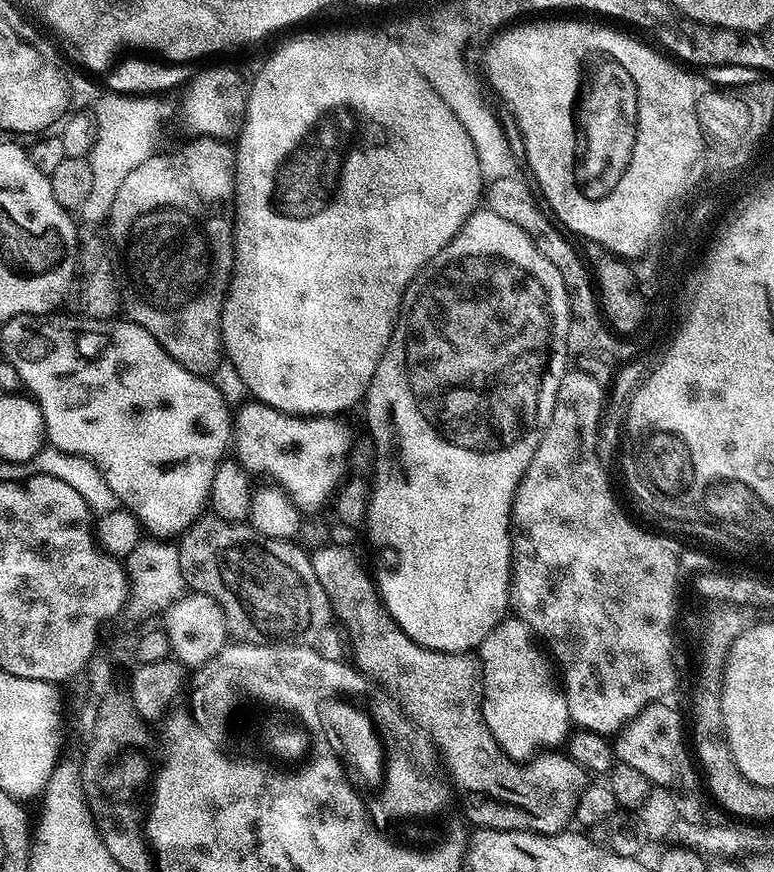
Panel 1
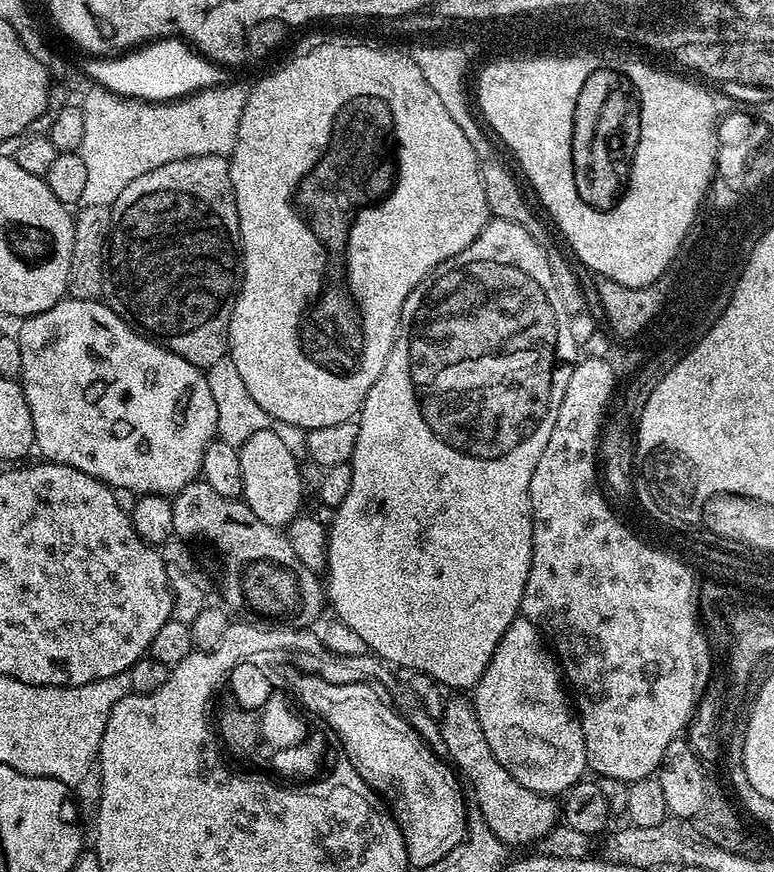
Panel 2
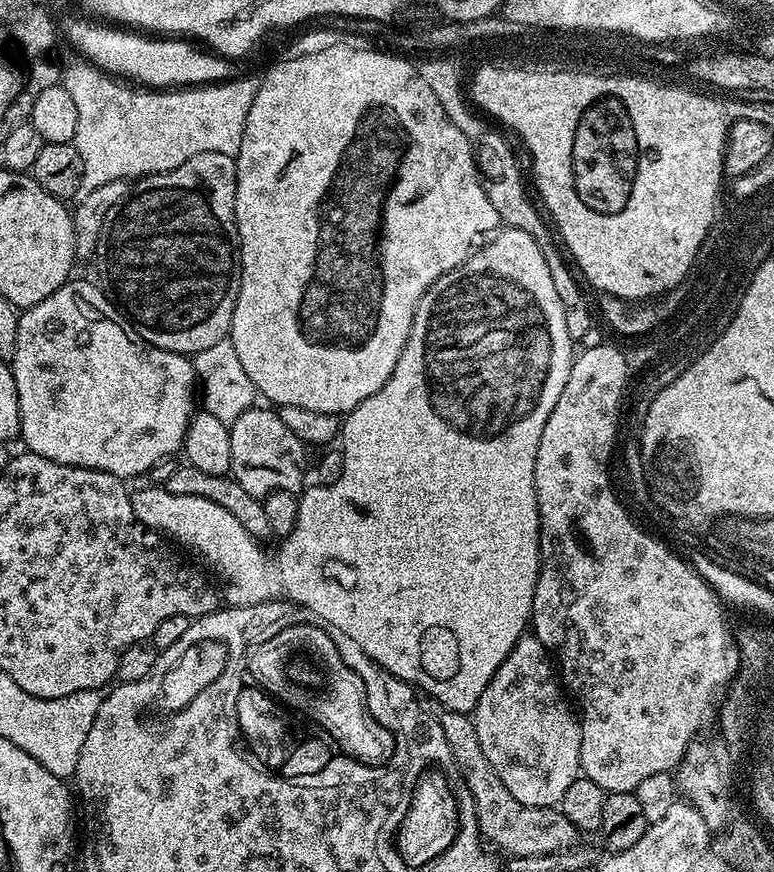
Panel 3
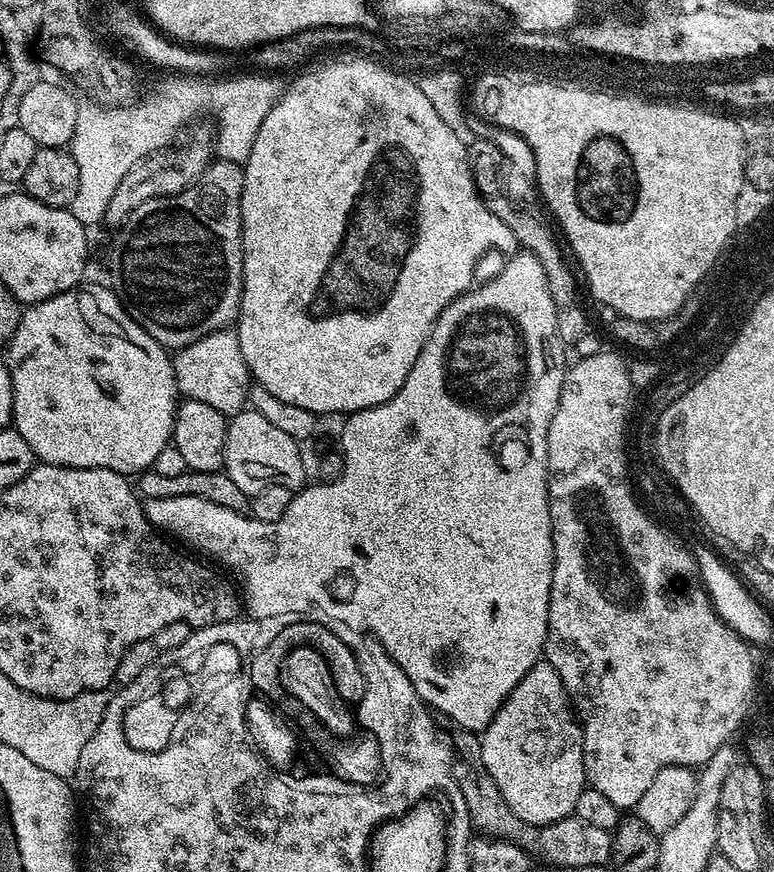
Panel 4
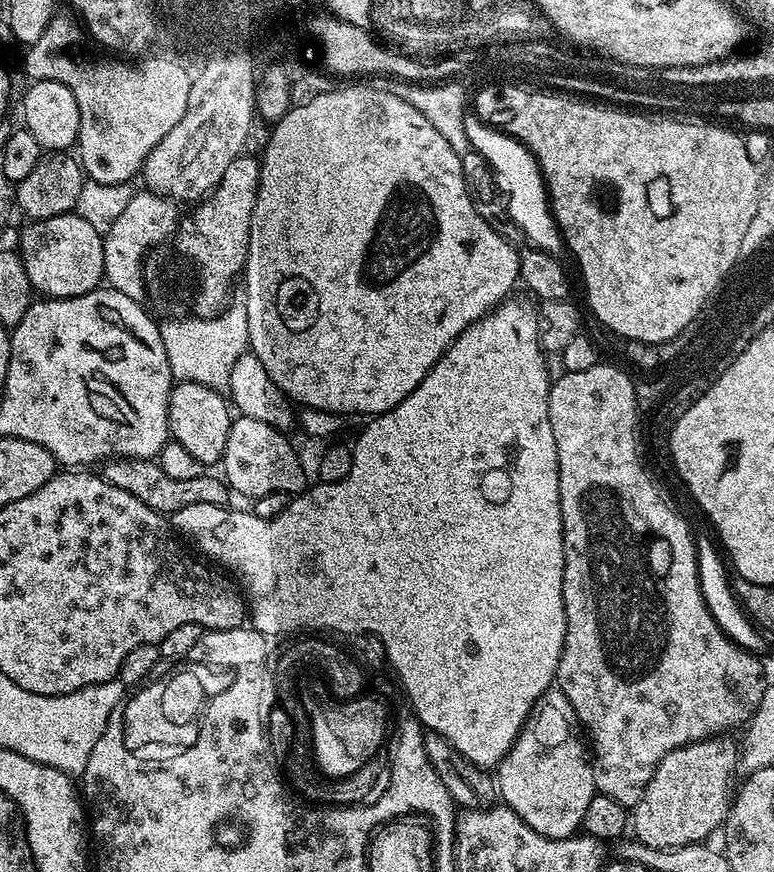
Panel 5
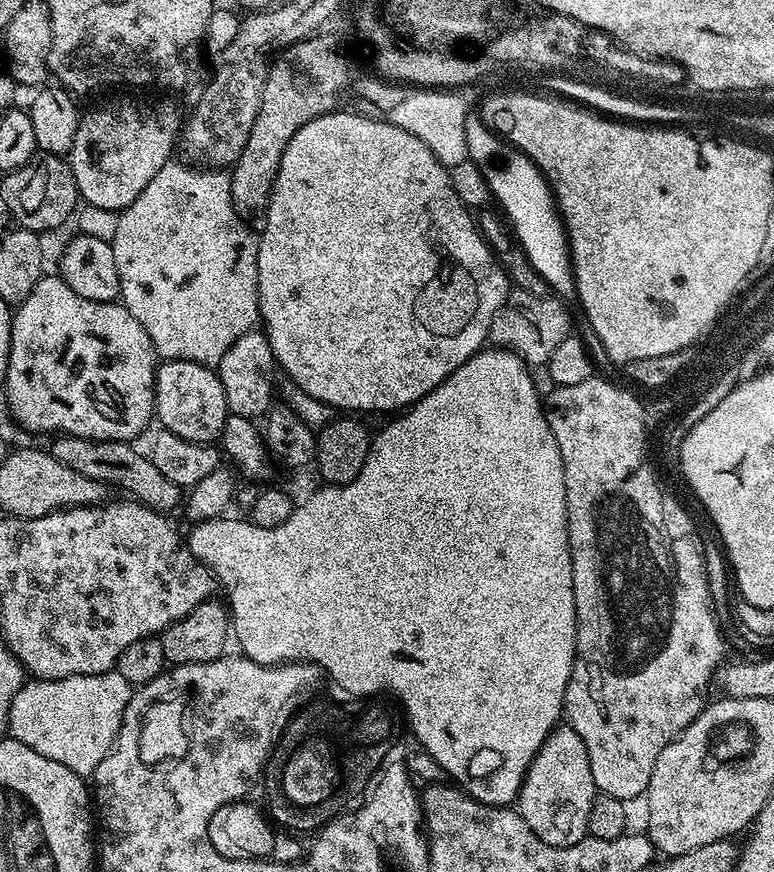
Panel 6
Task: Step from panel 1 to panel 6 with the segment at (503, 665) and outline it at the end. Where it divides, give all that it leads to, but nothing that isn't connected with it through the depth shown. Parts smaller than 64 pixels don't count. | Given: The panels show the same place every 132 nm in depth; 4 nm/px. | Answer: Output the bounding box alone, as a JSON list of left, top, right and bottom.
[518,724,597,846]

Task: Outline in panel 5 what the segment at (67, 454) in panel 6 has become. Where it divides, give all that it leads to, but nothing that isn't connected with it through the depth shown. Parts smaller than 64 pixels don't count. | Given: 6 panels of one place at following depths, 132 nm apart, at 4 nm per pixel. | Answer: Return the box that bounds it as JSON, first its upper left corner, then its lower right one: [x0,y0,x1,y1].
[102,458,230,514]

